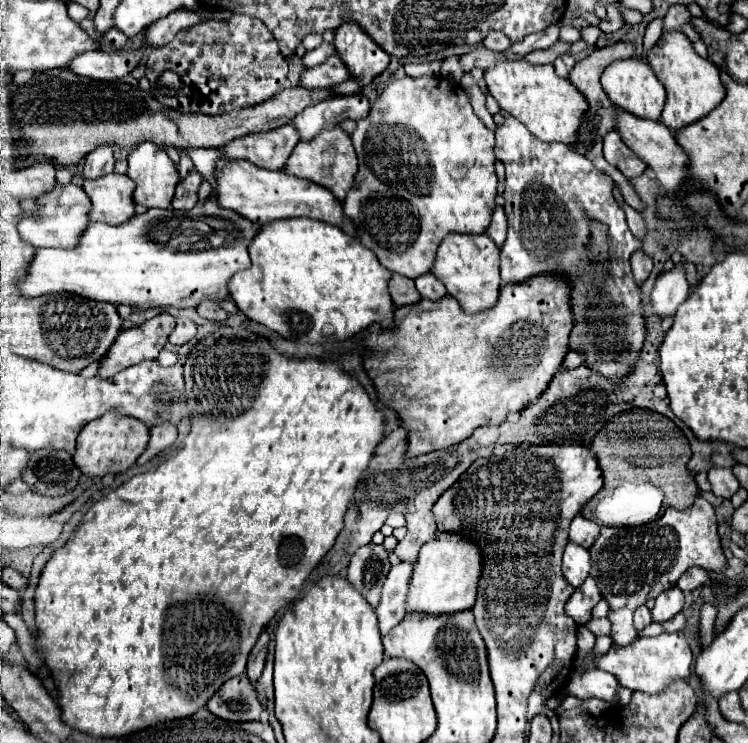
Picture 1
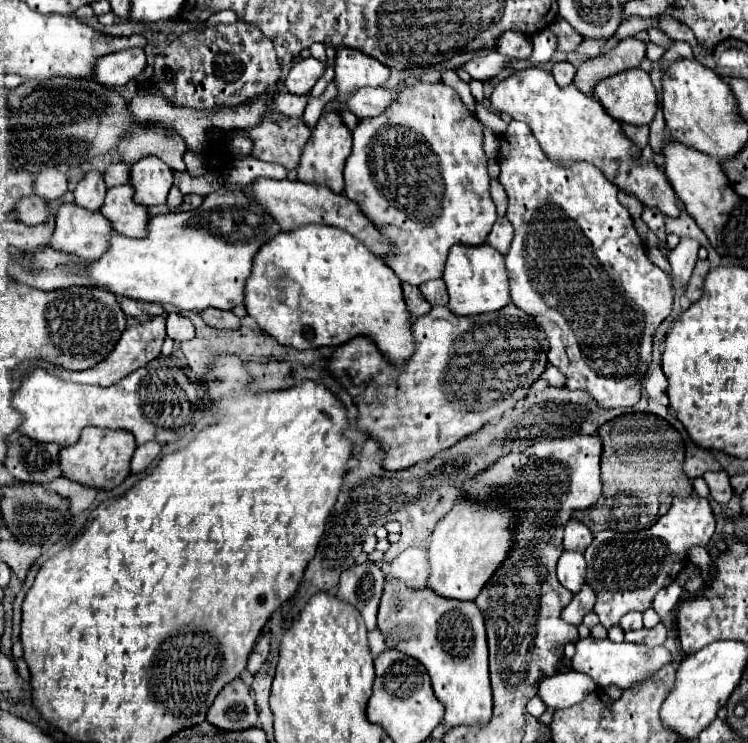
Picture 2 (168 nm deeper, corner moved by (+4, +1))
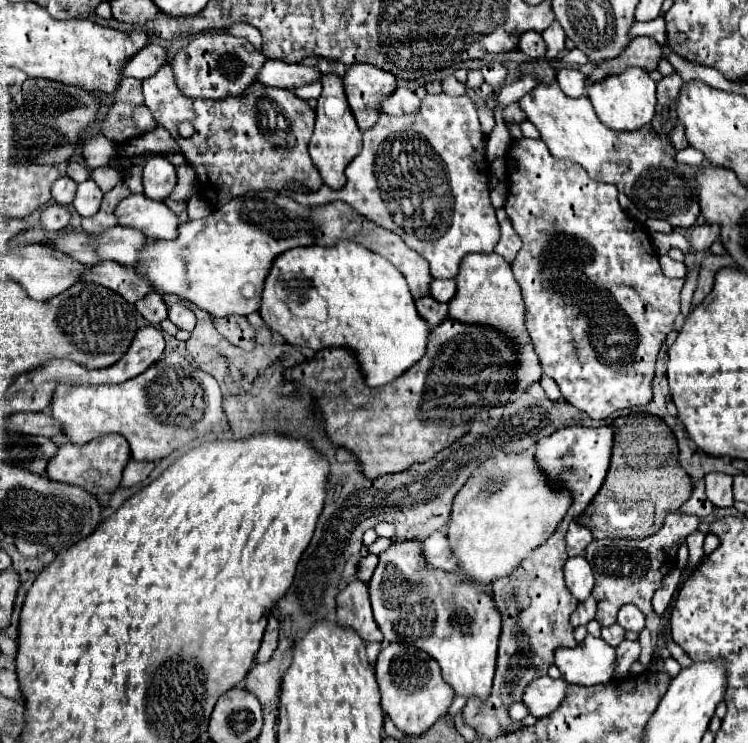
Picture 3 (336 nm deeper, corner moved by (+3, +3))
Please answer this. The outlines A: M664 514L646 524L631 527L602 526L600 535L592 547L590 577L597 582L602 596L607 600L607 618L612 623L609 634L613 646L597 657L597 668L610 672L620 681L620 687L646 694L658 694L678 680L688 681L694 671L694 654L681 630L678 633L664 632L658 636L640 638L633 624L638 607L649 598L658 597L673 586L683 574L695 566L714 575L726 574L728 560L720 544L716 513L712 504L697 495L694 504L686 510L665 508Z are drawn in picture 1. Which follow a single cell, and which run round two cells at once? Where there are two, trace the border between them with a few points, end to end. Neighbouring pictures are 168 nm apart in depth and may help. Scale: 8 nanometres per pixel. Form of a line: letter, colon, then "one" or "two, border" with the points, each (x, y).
A: two, border (638, 636), (627, 645), (613, 645)

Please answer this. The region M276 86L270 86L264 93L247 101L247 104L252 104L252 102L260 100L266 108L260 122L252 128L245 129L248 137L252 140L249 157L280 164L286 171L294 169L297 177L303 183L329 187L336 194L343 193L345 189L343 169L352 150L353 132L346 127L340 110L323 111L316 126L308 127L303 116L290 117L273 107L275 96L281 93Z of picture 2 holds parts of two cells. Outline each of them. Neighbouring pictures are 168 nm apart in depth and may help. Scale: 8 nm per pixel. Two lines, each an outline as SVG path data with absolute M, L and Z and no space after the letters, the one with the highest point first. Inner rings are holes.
M270 86L264 93L247 101L247 104L252 104L252 102L260 100L261 103L265 104L266 108L260 122L252 128L245 129L248 137L252 140L252 150L249 157L259 161L280 164L286 171L296 170L300 166L302 151L312 135L313 128L306 125L303 116L290 117L280 113L280 111L273 107L272 104L275 96L281 93L280 89L276 86Z
M340 110L323 111L302 151L300 166L295 170L297 177L303 183L318 184L329 187L336 194L343 193L345 189L343 169L352 146L353 132L346 127Z

